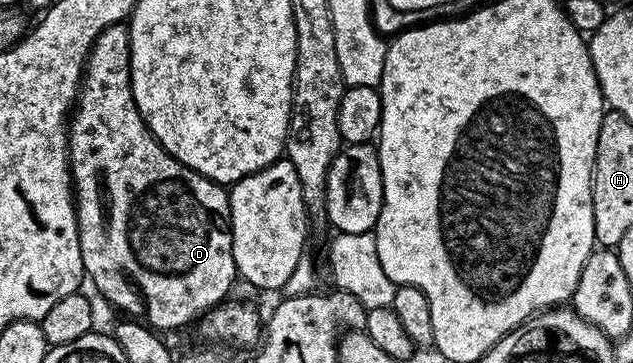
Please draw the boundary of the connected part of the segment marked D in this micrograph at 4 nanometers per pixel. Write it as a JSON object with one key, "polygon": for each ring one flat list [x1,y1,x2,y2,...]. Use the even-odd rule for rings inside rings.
{"polygon":[[122,22,115,26,107,26,95,38,89,56,85,59,85,71,81,77,81,91,77,94,77,102,68,121,69,129,69,171,73,174,75,185,75,203,77,205,77,229,79,230,79,246,85,267,85,276,93,279,93,284,114,304,122,308,125,314,140,318,148,327,154,330,161,328,181,328,193,319,204,317,210,308,216,308,230,295,233,280,238,279,235,258,233,257,233,231,229,217,229,193,222,185,209,180,203,174,191,170,183,162,168,152,166,148,153,137,153,131,145,125,145,119,135,106,135,98,131,90,131,38,129,25]]}

